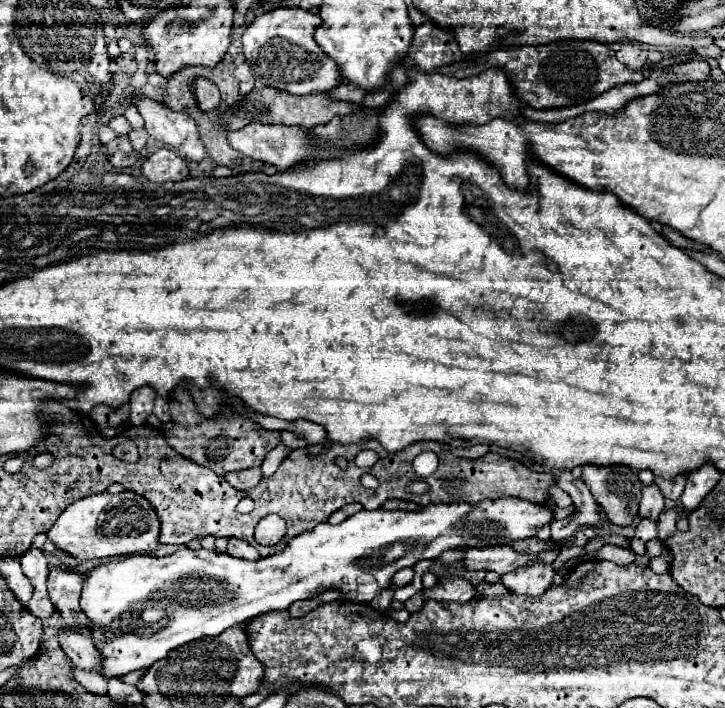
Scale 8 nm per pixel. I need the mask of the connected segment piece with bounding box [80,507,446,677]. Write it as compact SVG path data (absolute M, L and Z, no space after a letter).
M432 509L420 511L358 511L338 525L318 523L310 533L292 537L284 551L258 561L234 559L228 553L216 553L208 549L192 551L188 547L178 549L166 557L132 555L126 559L104 561L88 571L88 579L82 589L80 607L90 617L92 641L98 647L104 661L106 677L122 677L130 671L150 667L154 661L164 659L170 649L200 637L216 637L224 629L246 623L268 611L288 609L298 599L310 599L324 589L340 591L340 599L348 603L370 603L380 591L392 585L392 577L402 567L412 567L420 559L436 559L446 549L444 523Z

